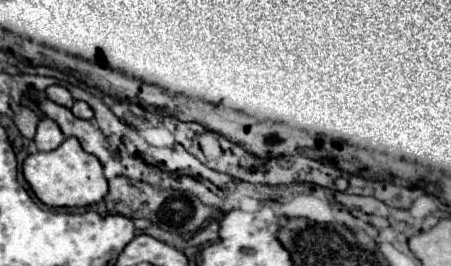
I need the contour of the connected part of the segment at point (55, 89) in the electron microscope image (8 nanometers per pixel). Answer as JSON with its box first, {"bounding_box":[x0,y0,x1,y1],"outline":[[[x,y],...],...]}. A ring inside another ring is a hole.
{"bounding_box":[46,86,74,108],"outline":[[[48,86],[48,88],[46,88],[46,96],[48,96],[52,102],[56,102],[56,104],[60,104],[60,106],[66,106],[66,108],[72,108],[72,104],[74,104],[72,94],[70,94],[64,86]]]}

